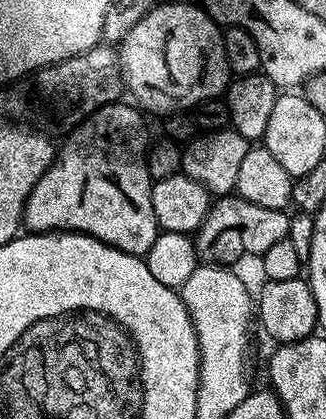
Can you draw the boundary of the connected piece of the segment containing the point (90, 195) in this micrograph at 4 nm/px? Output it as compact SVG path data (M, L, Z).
M123 104L103 106L66 134L67 142L56 152L55 162L41 177L37 187L33 187L23 208L23 225L30 232L84 233L135 257L143 257L153 247L161 230L153 215L153 178L147 169L149 140L147 129L143 126L144 114L134 104Z

